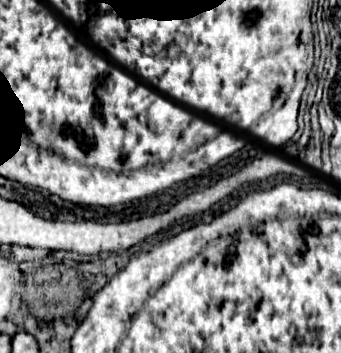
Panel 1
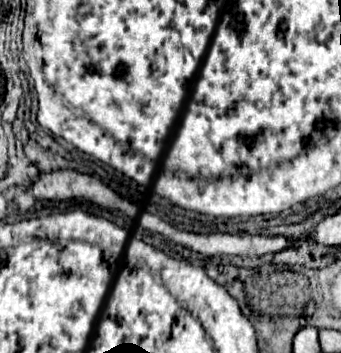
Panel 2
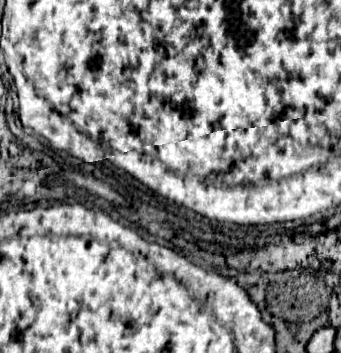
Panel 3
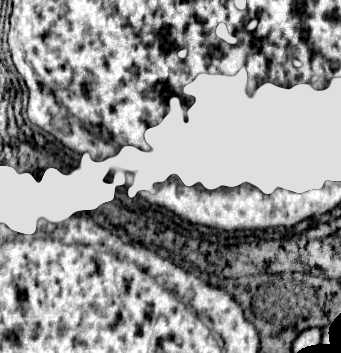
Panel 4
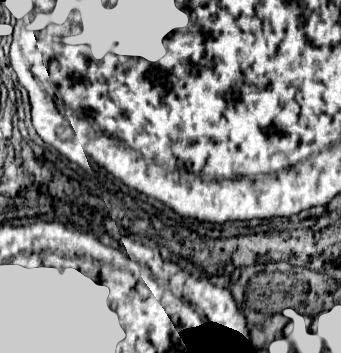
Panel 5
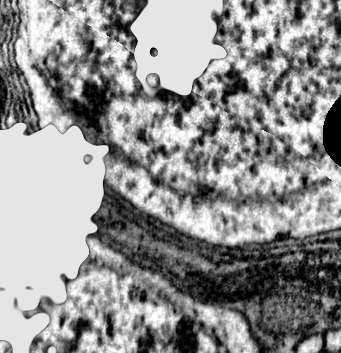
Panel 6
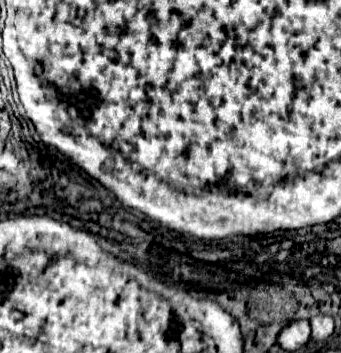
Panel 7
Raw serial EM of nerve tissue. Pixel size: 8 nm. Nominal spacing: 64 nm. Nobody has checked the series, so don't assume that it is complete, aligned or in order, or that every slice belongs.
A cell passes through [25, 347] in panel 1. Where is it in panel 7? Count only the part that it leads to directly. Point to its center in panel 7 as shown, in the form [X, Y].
[297, 334]

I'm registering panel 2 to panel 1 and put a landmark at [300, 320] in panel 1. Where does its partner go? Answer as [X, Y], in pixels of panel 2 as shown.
[62, 340]

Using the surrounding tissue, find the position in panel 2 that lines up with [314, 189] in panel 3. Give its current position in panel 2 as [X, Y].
[291, 185]

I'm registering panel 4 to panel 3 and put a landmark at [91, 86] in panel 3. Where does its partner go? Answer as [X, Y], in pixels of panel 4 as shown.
[102, 84]

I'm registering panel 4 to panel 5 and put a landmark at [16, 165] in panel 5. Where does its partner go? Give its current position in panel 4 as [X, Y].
[11, 154]

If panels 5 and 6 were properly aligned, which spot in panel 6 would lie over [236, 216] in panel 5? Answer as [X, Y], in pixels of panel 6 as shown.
[253, 237]

